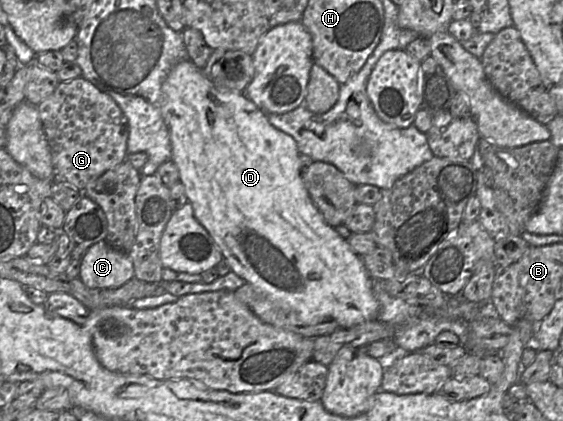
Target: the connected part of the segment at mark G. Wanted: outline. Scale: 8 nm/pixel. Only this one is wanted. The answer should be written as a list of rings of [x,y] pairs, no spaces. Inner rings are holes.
[[[82,76],[59,82],[37,108],[51,151],[52,182],[69,184],[81,192],[104,172],[126,160],[127,118],[109,95]]]

